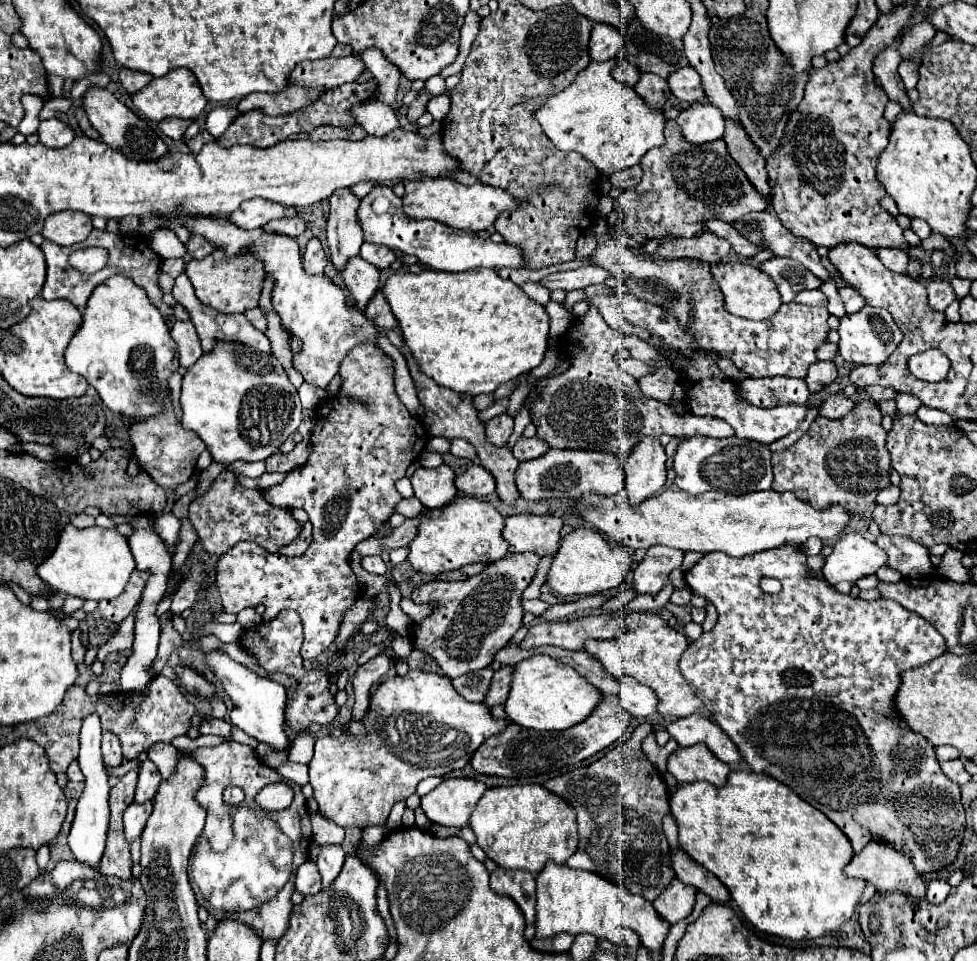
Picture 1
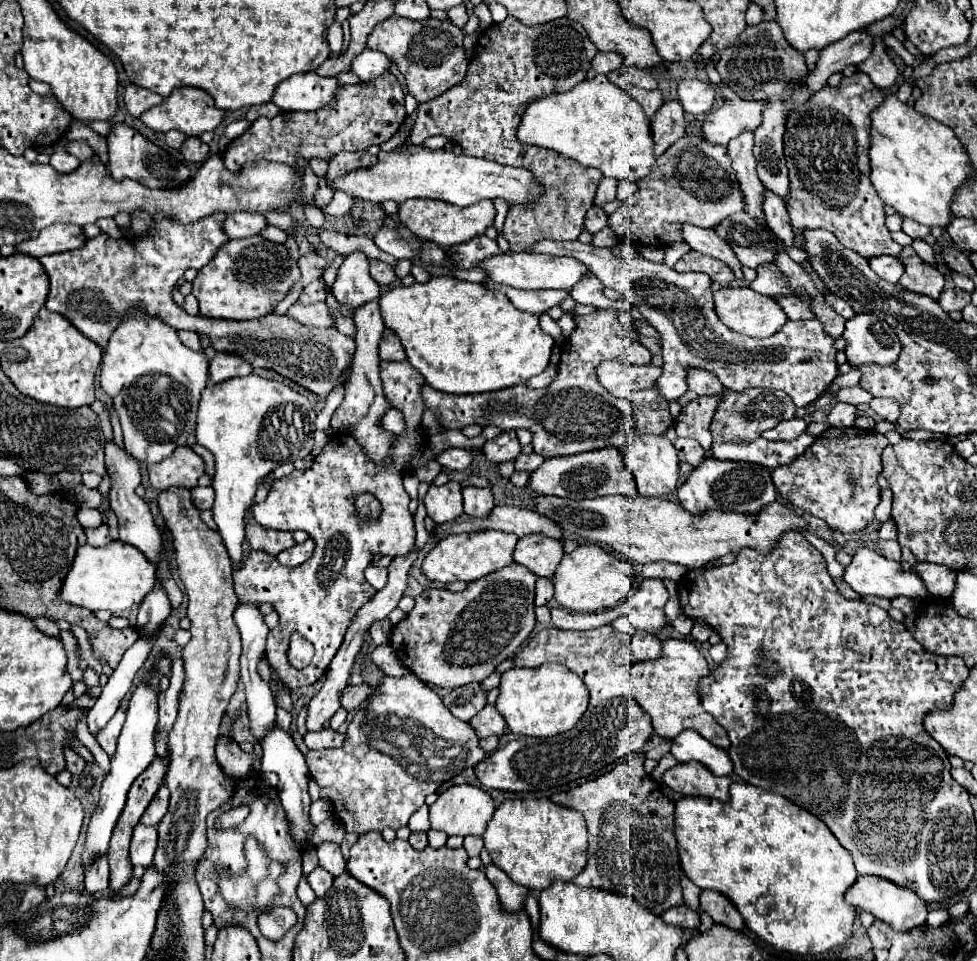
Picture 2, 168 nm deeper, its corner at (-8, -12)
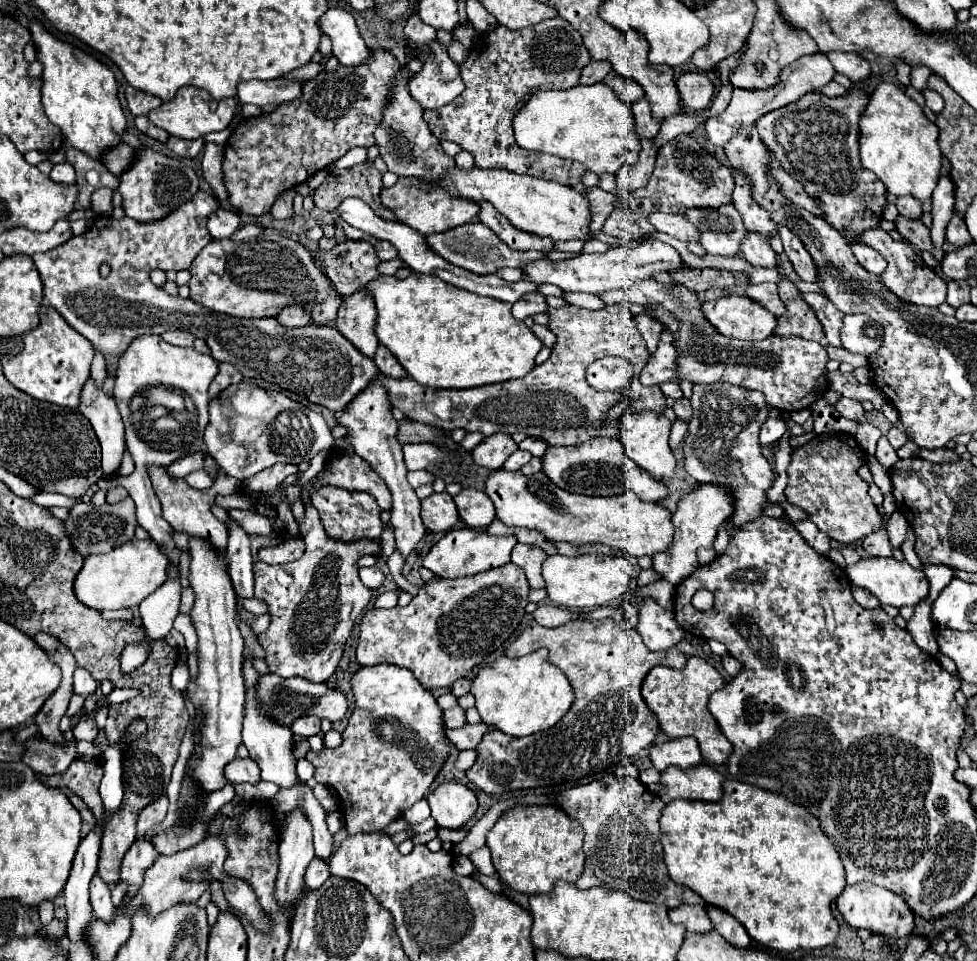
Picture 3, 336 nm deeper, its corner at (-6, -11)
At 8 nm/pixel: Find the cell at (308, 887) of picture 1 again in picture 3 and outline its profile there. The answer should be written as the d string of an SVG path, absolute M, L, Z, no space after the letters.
M314 857L308 871L306 871L306 887L308 889L318 889L326 879L330 877L330 869L328 869L328 863Z

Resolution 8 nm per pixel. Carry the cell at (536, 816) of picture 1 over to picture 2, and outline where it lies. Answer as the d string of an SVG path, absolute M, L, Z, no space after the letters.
M546 798L502 802L496 808L492 820L488 822L482 838L484 838L484 848L490 852L494 866L504 870L512 878L512 882L520 886L528 886L534 892L548 888L554 880L572 880L586 866L586 822L584 818L576 810L558 806Z

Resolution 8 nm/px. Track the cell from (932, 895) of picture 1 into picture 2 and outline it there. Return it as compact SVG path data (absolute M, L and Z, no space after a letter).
M934 908L934 910L930 910L926 924L928 924L928 926L942 926L942 924L946 924L948 920L950 920L948 908Z

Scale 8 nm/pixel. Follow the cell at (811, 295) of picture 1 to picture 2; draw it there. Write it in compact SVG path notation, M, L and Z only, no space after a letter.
M786 296L786 298L778 298L778 304L784 308L786 316L792 318L792 320L798 320L798 318L816 318L816 314L812 314L812 310L808 310L808 304L802 302L802 298L796 298L796 296Z

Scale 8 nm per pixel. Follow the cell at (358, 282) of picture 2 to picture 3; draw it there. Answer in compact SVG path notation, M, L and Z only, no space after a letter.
M364 289L344 297L344 305L338 311L336 329L366 357L374 357L378 337L374 333L376 307L372 297L364 295Z

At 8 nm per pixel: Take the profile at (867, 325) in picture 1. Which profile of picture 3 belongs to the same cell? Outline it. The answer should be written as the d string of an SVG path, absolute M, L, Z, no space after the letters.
M844 315L842 319L842 347L850 353L862 353L870 357L882 345L882 327L868 315Z

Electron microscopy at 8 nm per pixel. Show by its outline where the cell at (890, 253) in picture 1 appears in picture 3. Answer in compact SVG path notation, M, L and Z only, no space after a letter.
M864 243L852 245L852 253L854 253L854 257L858 259L858 263L860 263L866 271L870 271L870 273L874 273L874 275L880 275L880 273L886 269L884 257L882 257L876 249L872 249L872 247L864 245Z

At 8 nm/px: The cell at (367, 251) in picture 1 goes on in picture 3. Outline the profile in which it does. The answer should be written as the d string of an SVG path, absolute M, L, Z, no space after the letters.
M346 239L336 243L332 251L316 249L314 255L340 295L352 295L378 277L376 267L380 261L368 241Z

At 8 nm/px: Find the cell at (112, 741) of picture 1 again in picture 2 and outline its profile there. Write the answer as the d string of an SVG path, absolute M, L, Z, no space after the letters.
M118 708L116 716L114 716L114 718L108 722L108 726L106 726L104 730L100 730L98 736L96 736L98 744L102 746L102 750L106 750L108 756L116 754L116 738L120 736L120 730L122 730L122 726L124 726L124 714L126 714L126 710L124 710L124 708Z

